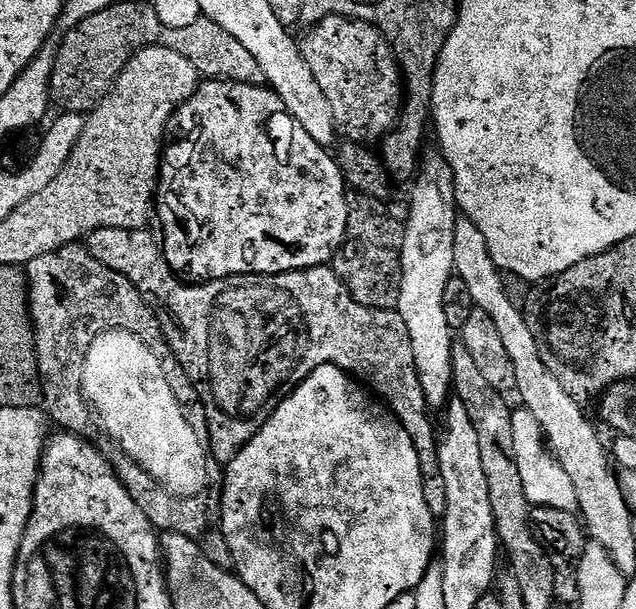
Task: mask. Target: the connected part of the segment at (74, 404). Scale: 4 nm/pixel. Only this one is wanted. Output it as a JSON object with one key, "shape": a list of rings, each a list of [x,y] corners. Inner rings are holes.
{"shape":[[[78,242],[65,244],[60,250],[52,250],[52,254],[40,254],[40,258],[25,265],[24,271],[30,293],[30,319],[34,321],[34,341],[38,355],[38,373],[42,379],[42,404],[45,415],[49,419],[51,416],[62,427],[59,429],[67,433],[83,438],[93,437],[95,421],[92,419],[92,409],[86,403],[86,395],[82,392],[84,353],[95,336],[99,336],[101,332],[111,332],[113,328],[157,329],[158,318],[155,309],[147,306],[136,286],[132,286],[132,282],[128,282],[124,274],[116,274],[116,270],[108,270],[108,266],[96,262],[96,258],[92,258],[88,249]]]}

